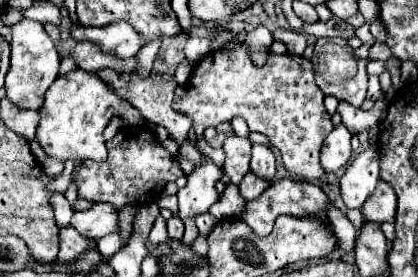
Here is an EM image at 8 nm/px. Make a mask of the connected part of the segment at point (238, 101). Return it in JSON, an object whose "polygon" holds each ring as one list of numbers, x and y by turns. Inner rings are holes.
{"polygon":[[237,44,229,50,209,52,201,62,195,64,187,84,183,86,185,94,181,98,173,98,173,108,187,114,193,120,193,132,197,136,203,136,205,128,209,126,219,126,221,122,231,122,235,116,241,116,251,132,261,132,271,140,271,144,281,152,283,164,291,174,299,178,321,178,323,168,319,162,319,150,325,136,333,130,333,124,323,104,325,94,317,88,313,80,311,60,295,54,269,52,265,66,255,66,249,54,251,50,245,44]]}

